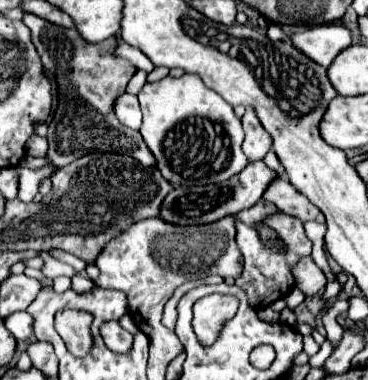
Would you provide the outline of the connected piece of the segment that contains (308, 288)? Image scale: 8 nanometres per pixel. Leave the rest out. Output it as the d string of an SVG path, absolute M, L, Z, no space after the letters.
M311 257L297 263L295 281L297 281L297 287L305 293L305 297L311 297L311 295L319 293L319 289L323 289L327 285L327 279L325 279L323 271L313 263Z

